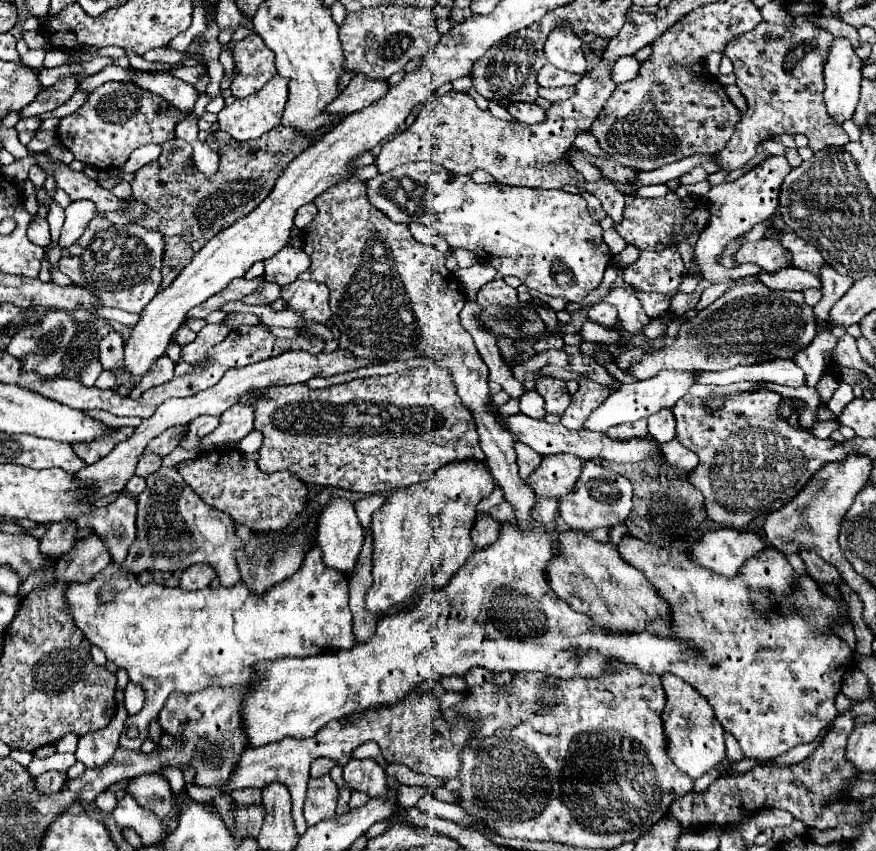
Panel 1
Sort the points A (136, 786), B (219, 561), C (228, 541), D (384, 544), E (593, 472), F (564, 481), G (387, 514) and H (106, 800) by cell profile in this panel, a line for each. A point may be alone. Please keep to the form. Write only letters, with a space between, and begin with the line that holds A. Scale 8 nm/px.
A
B C
D G
E
F
H

